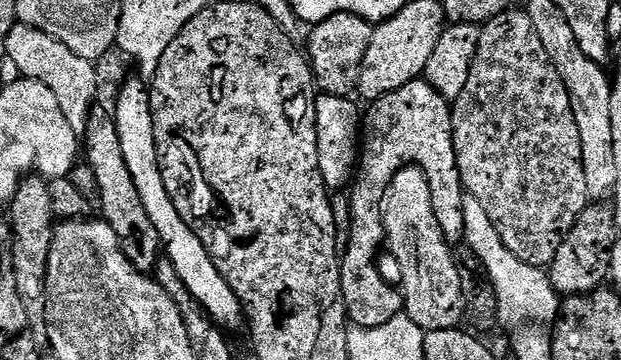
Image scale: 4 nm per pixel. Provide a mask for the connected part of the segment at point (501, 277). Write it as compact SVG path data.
M469 195L464 199L464 227L466 228L465 244L469 245L472 251L476 251L476 255L490 277L494 296L498 299L499 314L510 321L527 317L530 320L527 322L530 323L557 322L560 316L560 295L552 287L549 272L545 268L516 259L516 255L512 255L512 251L504 247L496 227L492 227L492 219L488 219L488 211L484 211L484 207L480 207L478 200Z

